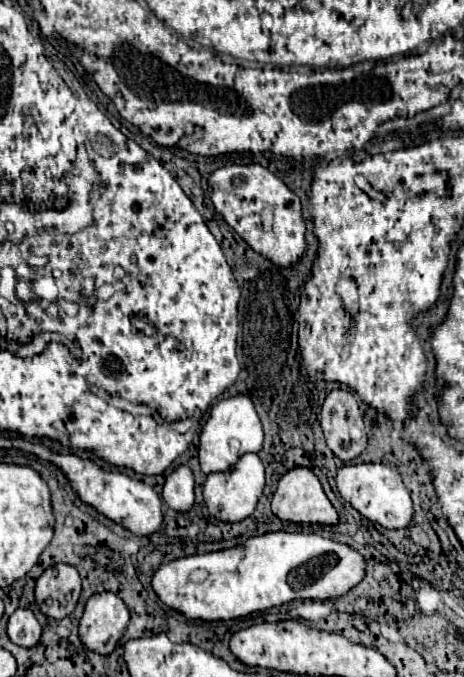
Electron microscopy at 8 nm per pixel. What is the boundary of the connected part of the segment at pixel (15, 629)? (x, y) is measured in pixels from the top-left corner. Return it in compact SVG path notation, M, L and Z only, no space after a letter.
M17 609L11 617L9 617L9 625L7 625L7 633L9 639L15 645L21 647L33 647L39 643L41 639L41 625L35 619L31 609Z

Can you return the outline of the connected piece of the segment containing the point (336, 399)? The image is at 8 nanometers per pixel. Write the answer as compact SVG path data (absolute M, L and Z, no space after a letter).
M333 389L327 393L321 409L321 429L329 449L341 461L355 459L367 445L357 399L347 389Z

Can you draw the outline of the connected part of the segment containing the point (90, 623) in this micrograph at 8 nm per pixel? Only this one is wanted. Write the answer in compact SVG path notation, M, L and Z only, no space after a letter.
M95 593L85 603L85 613L79 621L81 641L95 653L109 655L123 637L129 623L127 605L113 593Z

